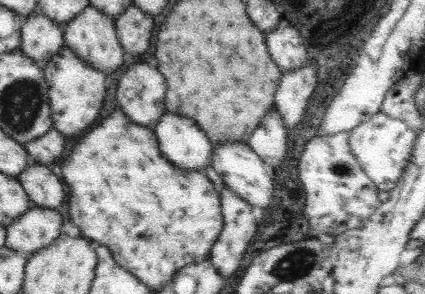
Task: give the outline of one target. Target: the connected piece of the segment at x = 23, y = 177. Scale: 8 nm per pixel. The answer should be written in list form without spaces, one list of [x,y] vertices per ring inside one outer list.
[[[29,162],[17,175],[16,180],[33,205],[53,209],[62,208],[64,186],[59,182],[59,178],[52,174],[50,168]]]

